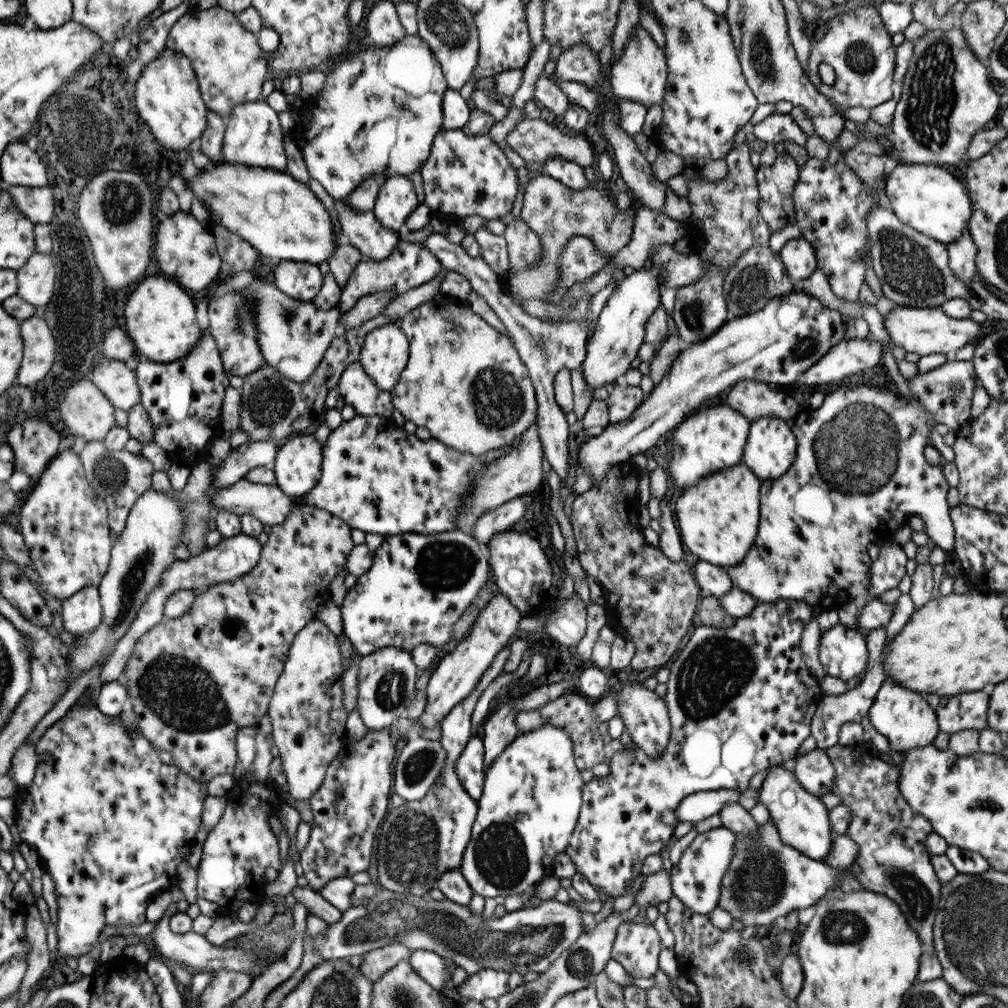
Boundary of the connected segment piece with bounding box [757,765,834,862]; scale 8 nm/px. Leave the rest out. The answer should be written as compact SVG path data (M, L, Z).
M771 765L758 786L758 802L767 808L768 818L777 829L783 844L788 844L803 856L822 862L830 851L833 834L830 831L828 810L815 795L809 794L796 780L795 774L784 765Z

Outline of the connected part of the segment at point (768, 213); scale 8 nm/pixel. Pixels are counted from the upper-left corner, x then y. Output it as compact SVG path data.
M783 152L777 154L773 164L759 165L755 169L759 191L756 205L767 228L773 232L791 226L791 189L797 181L799 167Z

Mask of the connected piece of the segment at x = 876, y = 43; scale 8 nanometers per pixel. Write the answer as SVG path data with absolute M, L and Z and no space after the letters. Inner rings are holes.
M858 6L855 10L842 10L839 14L831 16L824 21L825 30L820 41L810 43L809 56L807 58L807 68L805 71L809 82L828 101L833 102L837 110L861 107L873 109L877 105L882 105L891 98L891 84L894 67L894 46L891 45L891 35L885 30L881 17L878 15L876 6ZM819 64L829 64L834 72L832 85L824 85L817 74Z

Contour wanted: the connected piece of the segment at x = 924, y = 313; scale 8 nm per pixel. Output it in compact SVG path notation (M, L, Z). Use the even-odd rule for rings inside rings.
M893 305L883 318L883 326L887 331L892 346L900 346L905 352L915 352L920 356L931 353L953 354L964 344L977 342L982 338L981 324L974 322L969 317L957 320L947 316L937 307L913 308L908 306Z

